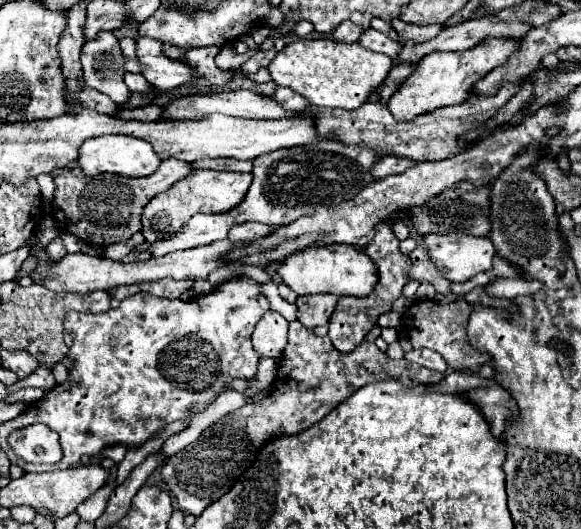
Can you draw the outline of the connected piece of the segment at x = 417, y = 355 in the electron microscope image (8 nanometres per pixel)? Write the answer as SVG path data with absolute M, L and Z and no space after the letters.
M421 348L421 350L411 350L405 354L405 360L409 362L417 362L419 366L425 366L429 370L437 370L437 372L445 372L447 370L447 364L443 362L443 358L433 352L433 350L427 350L427 348Z

